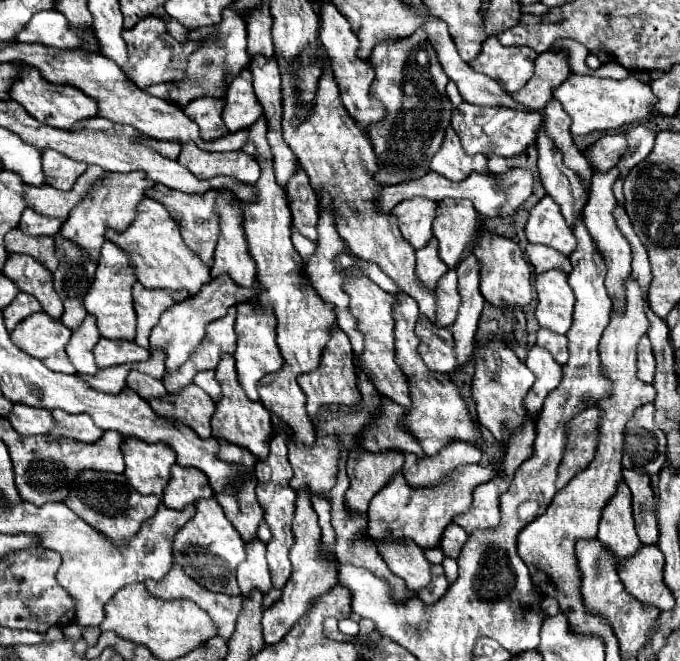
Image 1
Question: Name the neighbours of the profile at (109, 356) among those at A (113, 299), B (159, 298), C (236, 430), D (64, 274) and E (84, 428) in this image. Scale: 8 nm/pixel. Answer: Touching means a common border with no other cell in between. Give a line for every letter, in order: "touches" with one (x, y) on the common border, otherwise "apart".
A: touches (116, 340)
B: touches (141, 346)
C: apart
D: apart
E: apart

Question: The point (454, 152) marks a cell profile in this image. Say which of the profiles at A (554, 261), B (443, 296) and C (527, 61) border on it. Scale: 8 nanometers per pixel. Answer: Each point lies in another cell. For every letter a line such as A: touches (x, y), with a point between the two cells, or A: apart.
A: apart
B: apart
C: apart

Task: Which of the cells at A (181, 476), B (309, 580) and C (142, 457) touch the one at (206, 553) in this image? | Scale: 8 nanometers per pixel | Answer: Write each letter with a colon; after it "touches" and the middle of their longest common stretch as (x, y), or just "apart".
A: touches (204, 498)
B: apart
C: apart

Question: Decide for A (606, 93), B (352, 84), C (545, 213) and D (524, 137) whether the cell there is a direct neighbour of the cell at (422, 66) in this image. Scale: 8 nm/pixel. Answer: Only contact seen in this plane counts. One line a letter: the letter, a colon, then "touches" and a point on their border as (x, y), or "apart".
A: apart
B: touches (374, 97)
C: apart
D: touches (450, 116)

